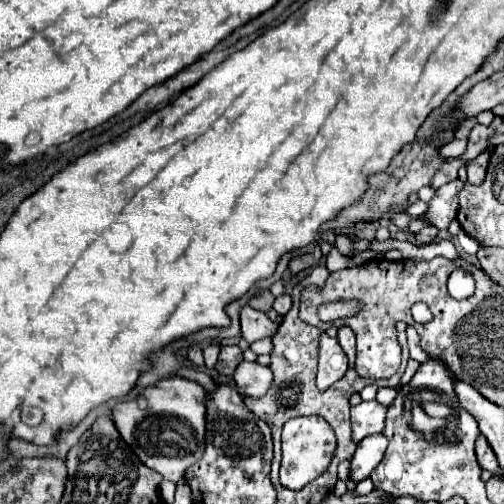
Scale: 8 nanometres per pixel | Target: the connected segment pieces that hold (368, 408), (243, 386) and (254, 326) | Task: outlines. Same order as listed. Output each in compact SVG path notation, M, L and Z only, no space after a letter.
M377 400L361 402L359 406L351 408L351 428L353 428L353 442L361 442L365 436L377 434L383 430L387 406L381 406Z
M243 360L237 370L235 370L235 384L237 384L237 390L243 394L243 396L263 396L271 382L273 382L273 374L267 366L261 366L259 362L247 362Z
M243 306L239 318L241 318L241 334L249 344L265 336L273 336L277 332L277 324L251 306Z

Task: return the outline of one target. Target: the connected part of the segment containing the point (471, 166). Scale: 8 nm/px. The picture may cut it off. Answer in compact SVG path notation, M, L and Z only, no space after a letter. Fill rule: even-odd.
M483 150L475 160L467 162L467 174L469 174L471 184L481 184L483 182L487 164L489 164L489 150Z

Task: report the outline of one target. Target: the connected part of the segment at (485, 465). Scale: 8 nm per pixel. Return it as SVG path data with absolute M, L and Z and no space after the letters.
M479 434L475 440L475 456L477 456L477 462L483 470L489 470L491 474L499 472L497 458L495 458L495 454L493 454L493 450L491 450L491 446L483 434Z

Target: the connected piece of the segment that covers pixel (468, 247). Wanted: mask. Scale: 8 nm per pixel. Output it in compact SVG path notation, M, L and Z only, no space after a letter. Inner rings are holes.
M461 231L458 234L457 238L458 238L458 242L464 252L466 252L470 255L475 255L478 252L478 250L480 248L480 244L479 244L479 242L477 242L477 240L466 235L466 233L463 231Z

